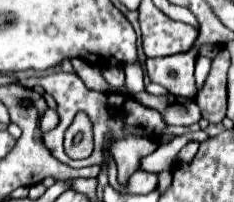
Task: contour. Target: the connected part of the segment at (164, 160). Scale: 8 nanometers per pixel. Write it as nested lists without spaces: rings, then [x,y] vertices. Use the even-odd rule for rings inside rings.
[[[195,131],[195,133],[185,133],[181,137],[177,137],[175,141],[171,141],[169,145],[159,145],[155,153],[147,155],[141,159],[139,169],[147,171],[147,173],[161,173],[161,171],[169,171],[171,165],[175,165],[177,161],[177,153],[183,145],[187,145],[189,141],[205,141],[207,133],[205,131]]]

